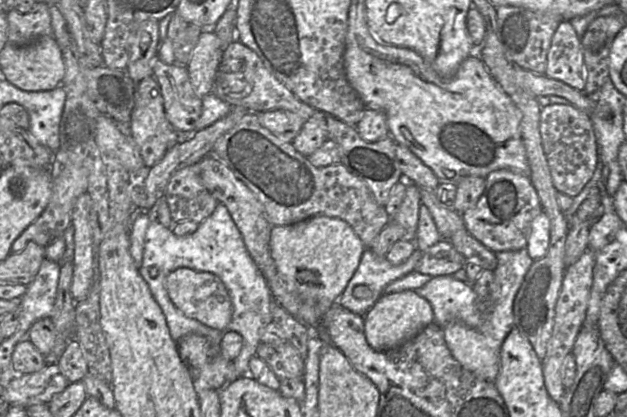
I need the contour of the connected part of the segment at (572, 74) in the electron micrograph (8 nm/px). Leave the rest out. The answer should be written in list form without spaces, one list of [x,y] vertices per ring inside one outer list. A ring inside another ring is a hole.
[[[563,19],[552,36],[544,75],[584,91],[586,75],[580,38],[568,20]]]

